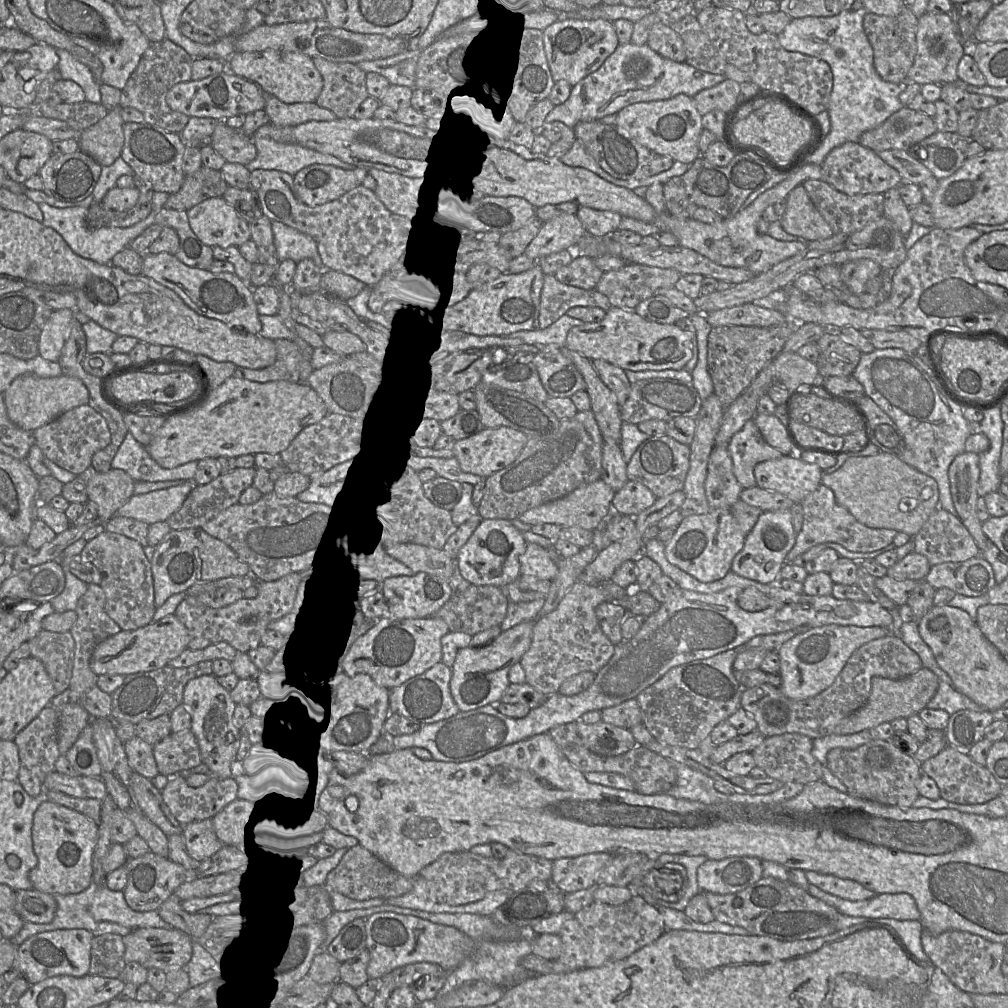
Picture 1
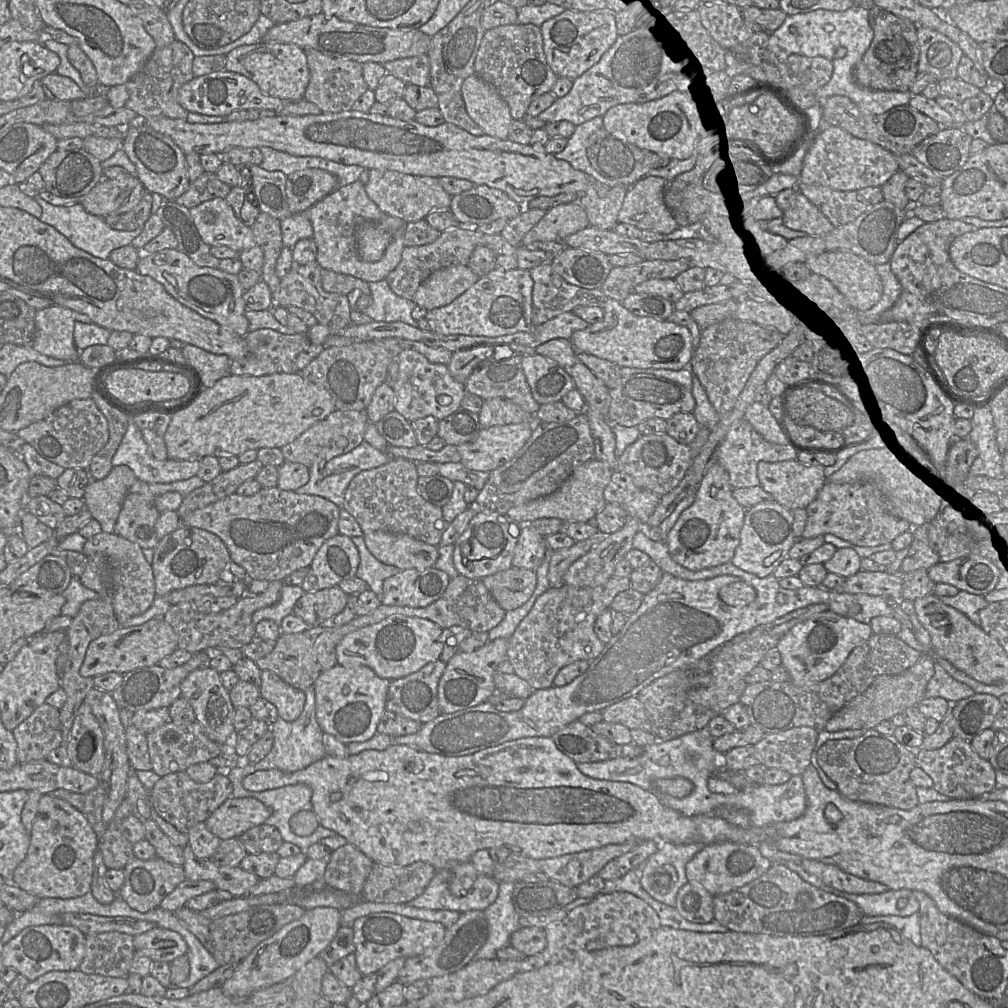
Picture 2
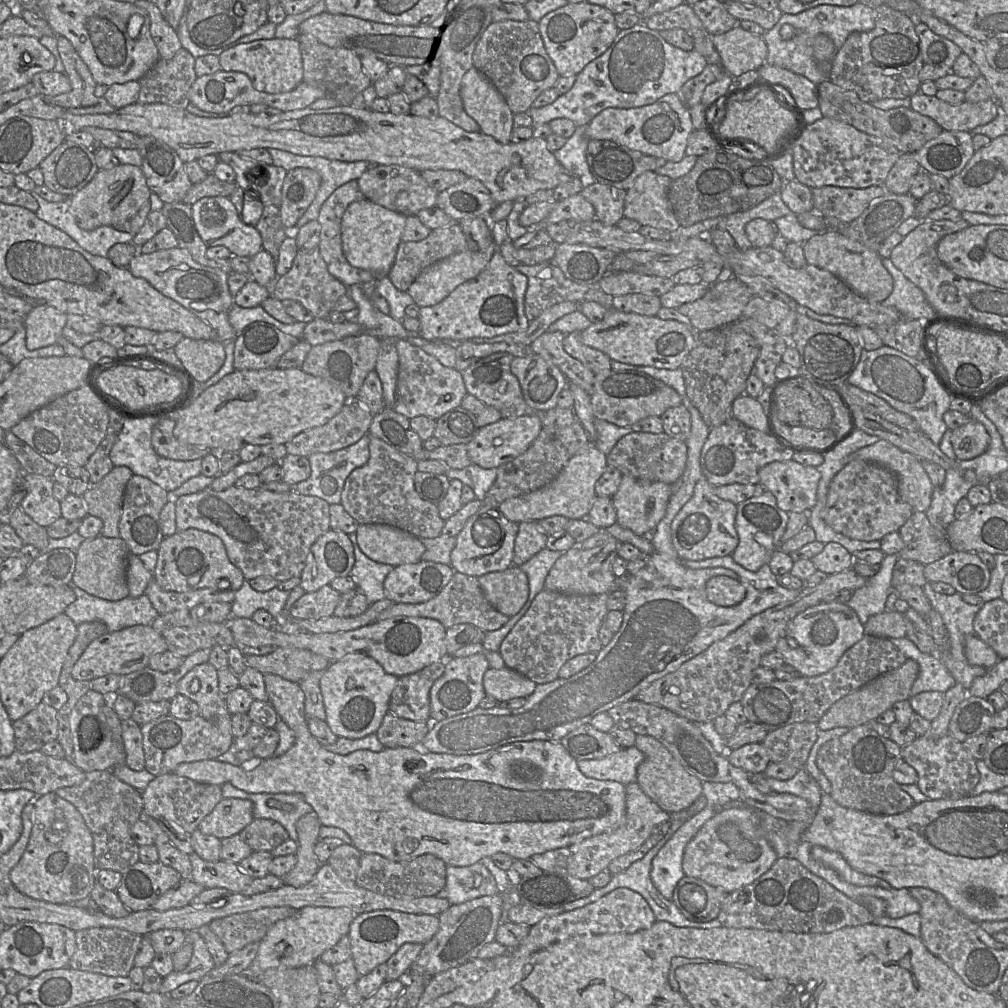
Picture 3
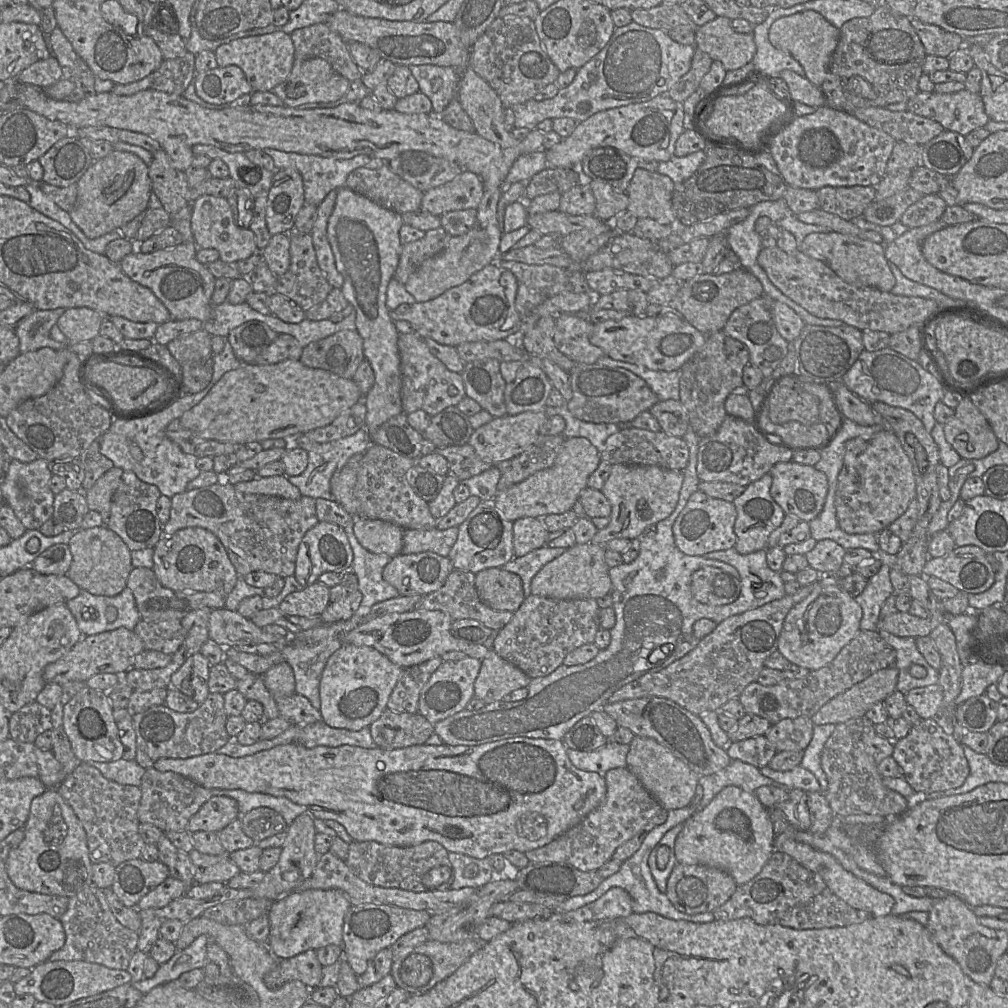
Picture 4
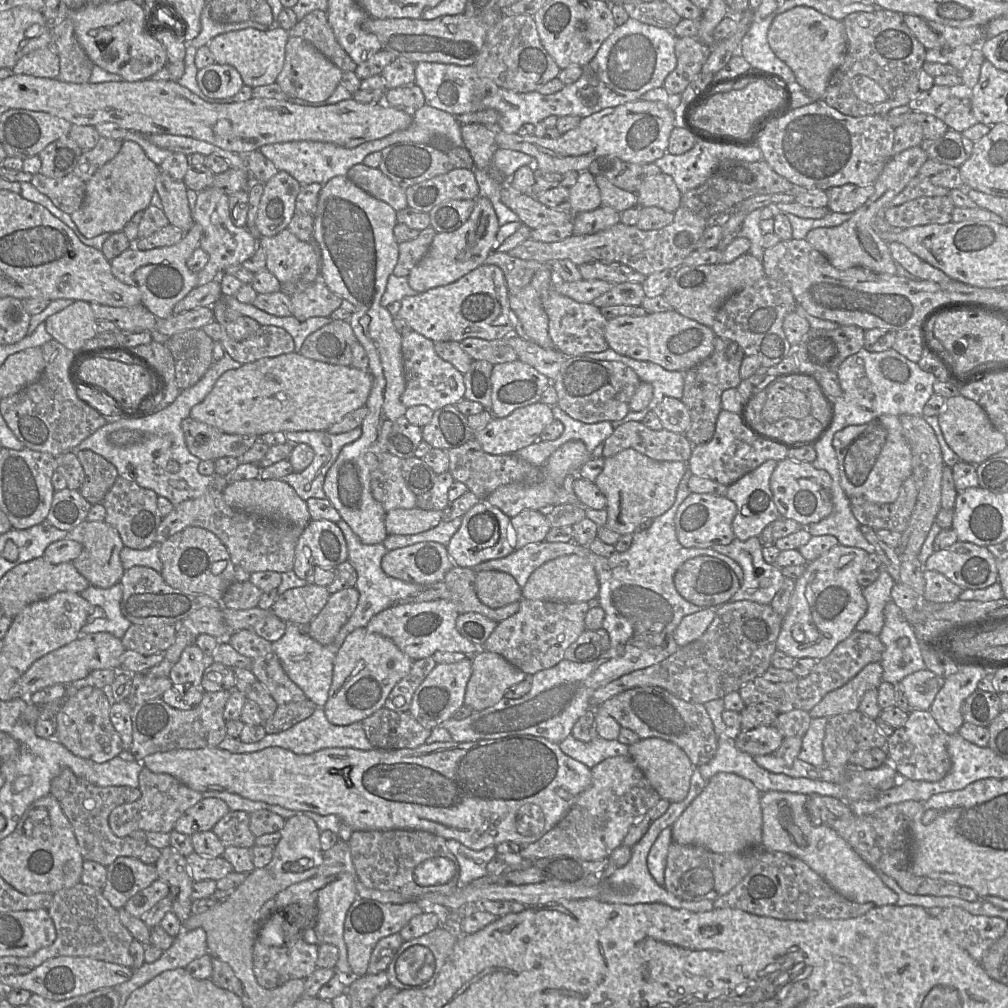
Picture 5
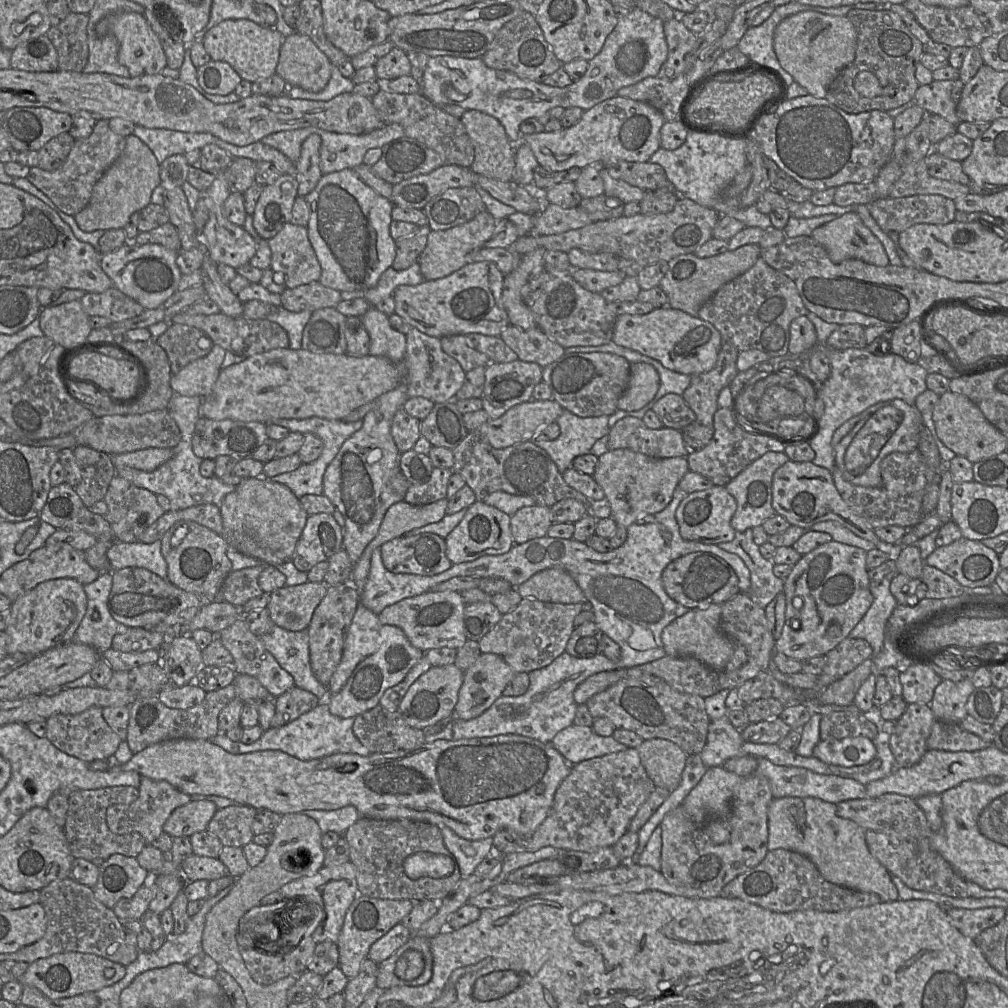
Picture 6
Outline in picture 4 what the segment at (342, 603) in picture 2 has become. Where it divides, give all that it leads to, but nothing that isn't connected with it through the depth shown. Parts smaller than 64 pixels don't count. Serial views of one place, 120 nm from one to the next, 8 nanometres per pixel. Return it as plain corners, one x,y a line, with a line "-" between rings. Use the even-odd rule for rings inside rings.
320,582
289,594
278,606
290,615
320,617
330,603
330,588

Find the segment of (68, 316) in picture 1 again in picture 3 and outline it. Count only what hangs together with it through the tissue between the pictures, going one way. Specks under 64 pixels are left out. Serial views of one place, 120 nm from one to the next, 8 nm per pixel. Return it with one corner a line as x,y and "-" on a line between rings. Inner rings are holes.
35,306
25,316
26,347
37,350
52,344
63,347
69,356
83,357
82,349
76,347
63,335
63,328
67,323
67,314
50,306

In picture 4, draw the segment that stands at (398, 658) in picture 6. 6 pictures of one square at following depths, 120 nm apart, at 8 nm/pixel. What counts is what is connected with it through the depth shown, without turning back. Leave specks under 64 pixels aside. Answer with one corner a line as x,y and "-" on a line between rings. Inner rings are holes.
343,643
328,660
320,681
322,721
333,728
358,731
387,709
388,699
403,668
373,647

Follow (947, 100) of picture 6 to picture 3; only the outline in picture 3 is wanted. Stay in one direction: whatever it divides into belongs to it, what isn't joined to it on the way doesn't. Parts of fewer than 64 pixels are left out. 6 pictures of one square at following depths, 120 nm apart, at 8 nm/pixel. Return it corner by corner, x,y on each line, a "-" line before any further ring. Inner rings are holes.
917,92
910,97
910,107
922,115
933,119
946,131
972,131
995,119
999,105
995,99
979,102
964,101
952,105
934,96

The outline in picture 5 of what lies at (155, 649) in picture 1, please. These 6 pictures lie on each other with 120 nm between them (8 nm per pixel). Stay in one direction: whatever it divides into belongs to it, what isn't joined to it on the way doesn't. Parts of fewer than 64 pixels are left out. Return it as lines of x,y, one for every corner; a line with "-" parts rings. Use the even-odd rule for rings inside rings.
107,632
88,634
36,660
19,678
20,698
29,698
35,692
56,684
68,685
83,679
95,670
121,670
123,654
126,651
121,639

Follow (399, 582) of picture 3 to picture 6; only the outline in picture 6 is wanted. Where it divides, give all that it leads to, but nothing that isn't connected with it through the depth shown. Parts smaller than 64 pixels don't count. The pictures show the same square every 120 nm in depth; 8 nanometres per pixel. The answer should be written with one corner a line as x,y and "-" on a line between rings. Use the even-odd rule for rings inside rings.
433,533
403,535
379,548
385,568
392,573
432,576
452,565
446,556
445,540

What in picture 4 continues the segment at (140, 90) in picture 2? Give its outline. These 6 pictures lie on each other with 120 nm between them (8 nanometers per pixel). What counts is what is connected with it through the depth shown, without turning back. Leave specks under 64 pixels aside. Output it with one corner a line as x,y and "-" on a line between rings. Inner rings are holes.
186,52
184,55
163,60
153,72
152,89
172,95
183,95
184,91
196,76
195,55

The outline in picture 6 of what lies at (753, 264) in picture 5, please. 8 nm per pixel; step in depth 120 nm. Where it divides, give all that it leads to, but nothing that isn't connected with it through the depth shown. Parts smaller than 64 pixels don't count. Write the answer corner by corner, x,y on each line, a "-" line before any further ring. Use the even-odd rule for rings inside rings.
746,244
736,250
699,258
694,254
674,257
668,262
668,270
659,286
668,297
668,306
698,317
702,305
707,302
724,284
749,270
760,257
758,244

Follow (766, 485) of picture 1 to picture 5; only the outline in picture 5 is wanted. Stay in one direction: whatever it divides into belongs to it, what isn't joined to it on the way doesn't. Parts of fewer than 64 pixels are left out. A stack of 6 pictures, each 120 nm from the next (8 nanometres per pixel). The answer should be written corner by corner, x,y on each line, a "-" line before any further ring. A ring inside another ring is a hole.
781,460
771,475
770,488
781,518
794,520
802,526
819,522
833,510
832,478
827,471
816,469
809,462

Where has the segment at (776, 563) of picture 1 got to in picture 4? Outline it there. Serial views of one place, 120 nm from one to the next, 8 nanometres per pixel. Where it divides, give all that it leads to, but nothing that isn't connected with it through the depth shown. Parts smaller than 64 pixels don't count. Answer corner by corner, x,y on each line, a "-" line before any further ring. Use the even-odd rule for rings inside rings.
767,473
759,480
747,485
744,492
733,501
737,512
734,525
734,532
737,536
735,549
742,555
769,549
767,541
770,534
782,524
785,518
784,511
771,497
771,483
772,476

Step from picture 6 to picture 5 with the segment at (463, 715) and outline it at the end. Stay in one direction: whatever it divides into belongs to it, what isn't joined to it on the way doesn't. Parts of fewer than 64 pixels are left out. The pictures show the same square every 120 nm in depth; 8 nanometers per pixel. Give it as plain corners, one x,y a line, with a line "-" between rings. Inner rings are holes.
481,651
473,656
464,705
480,711
496,704
507,689
528,676
495,652

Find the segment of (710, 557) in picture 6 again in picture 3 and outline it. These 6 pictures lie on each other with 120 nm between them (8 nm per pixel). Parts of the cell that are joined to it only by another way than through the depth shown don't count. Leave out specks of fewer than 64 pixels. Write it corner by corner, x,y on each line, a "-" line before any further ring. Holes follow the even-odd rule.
718,575
708,580
706,595
717,606
731,607
743,601
746,589
739,579

